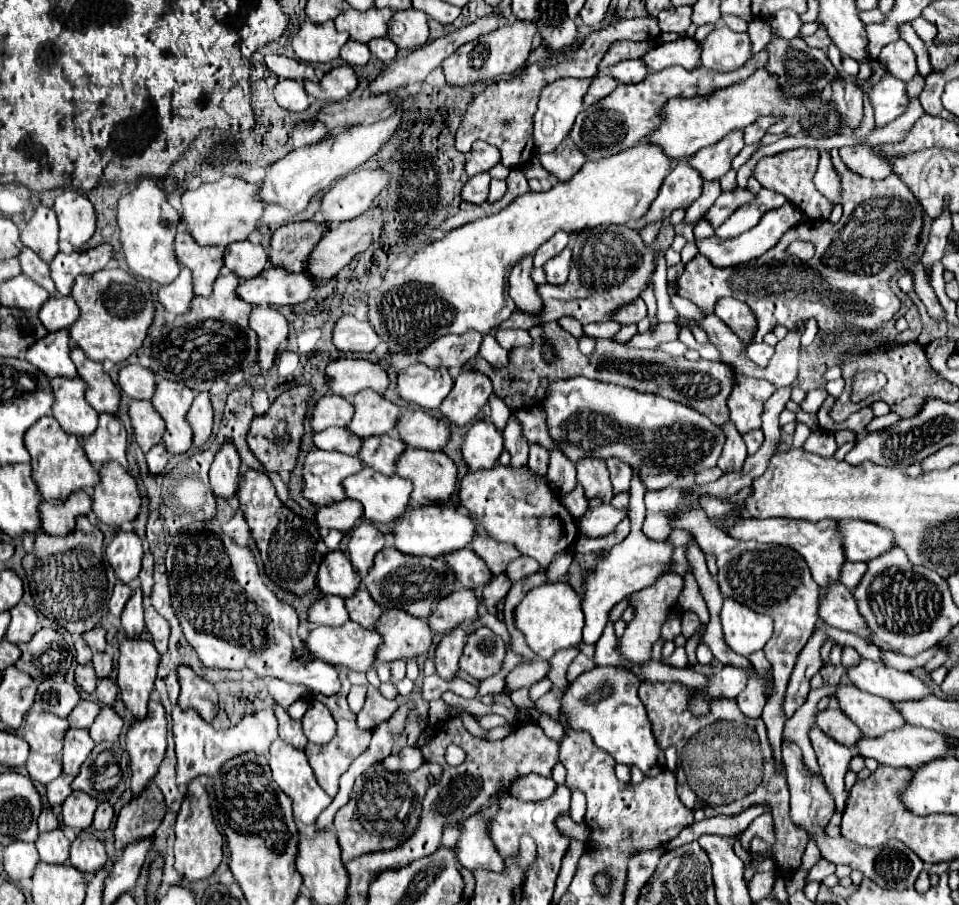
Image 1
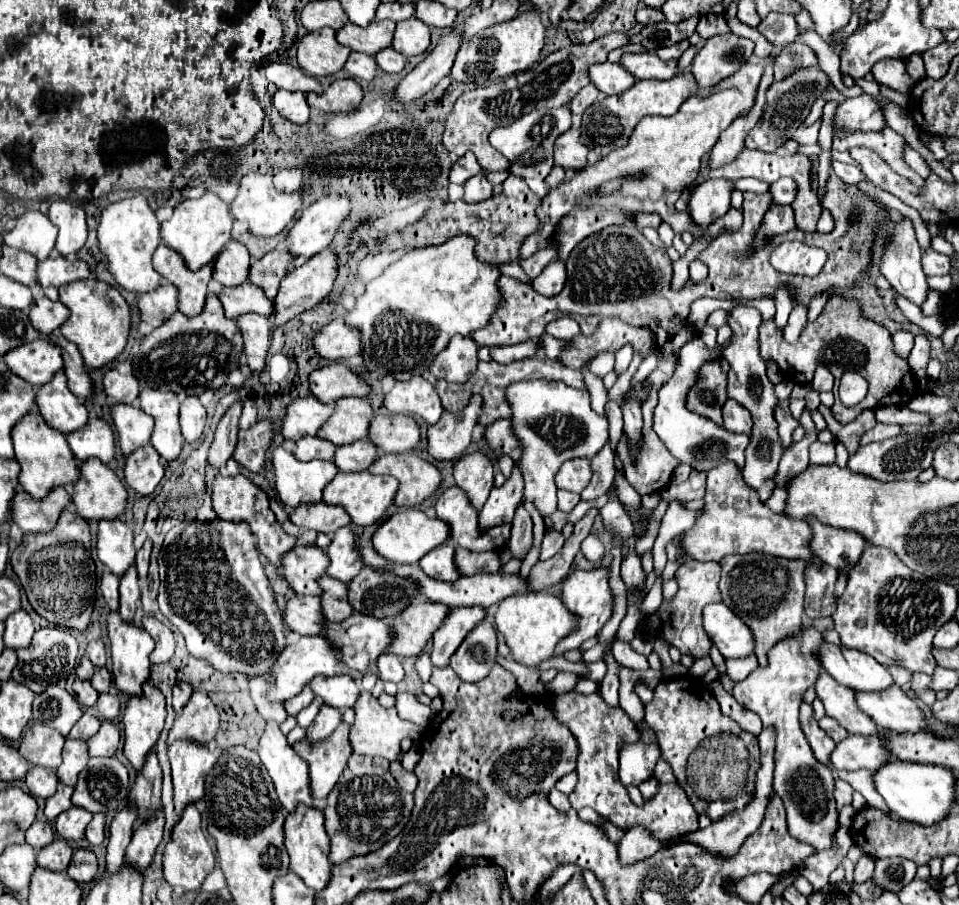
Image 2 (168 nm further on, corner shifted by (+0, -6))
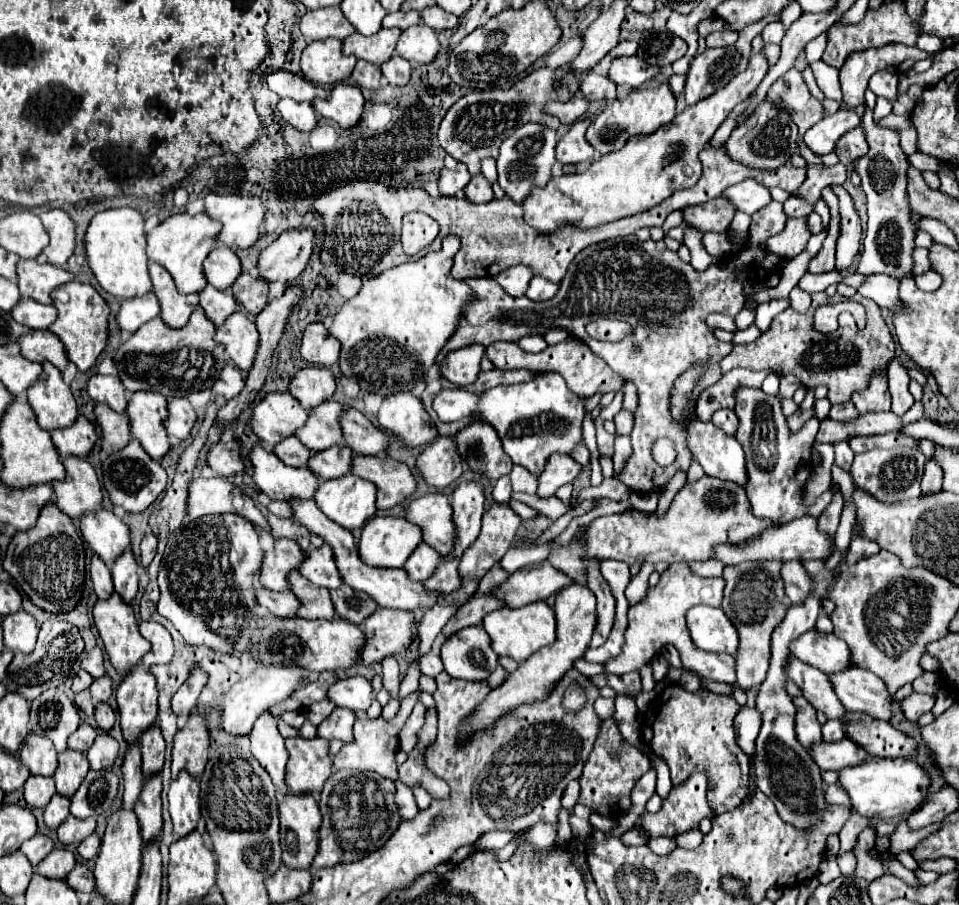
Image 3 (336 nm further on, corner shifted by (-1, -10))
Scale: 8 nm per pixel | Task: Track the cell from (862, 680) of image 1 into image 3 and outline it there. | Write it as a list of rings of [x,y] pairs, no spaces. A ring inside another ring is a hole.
[[[810,630],[798,642],[792,642],[792,654],[826,674],[838,674],[854,666],[846,642],[818,630]]]

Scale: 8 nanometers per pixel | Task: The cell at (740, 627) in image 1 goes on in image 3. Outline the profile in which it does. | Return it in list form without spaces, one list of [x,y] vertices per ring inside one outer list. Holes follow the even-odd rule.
[[[694,606],[686,614],[688,630],[694,644],[706,652],[738,652],[738,632],[734,624],[726,618],[722,608],[714,606]]]

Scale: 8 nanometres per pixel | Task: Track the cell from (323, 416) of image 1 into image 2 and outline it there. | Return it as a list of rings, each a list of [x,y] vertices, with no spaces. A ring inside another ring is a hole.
[[[303,396],[293,400],[279,426],[279,434],[285,440],[297,442],[303,436],[317,436],[317,430],[323,426],[323,422],[333,414],[331,404],[323,404],[313,396]]]

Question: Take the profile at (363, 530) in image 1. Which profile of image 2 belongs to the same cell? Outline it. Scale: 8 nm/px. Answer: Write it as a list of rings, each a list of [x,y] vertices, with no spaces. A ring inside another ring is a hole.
[[[349,526],[337,530],[331,538],[331,544],[325,550],[325,554],[329,556],[327,574],[331,578],[337,578],[339,582],[351,582],[363,568],[361,556],[355,550],[355,540],[357,534]]]

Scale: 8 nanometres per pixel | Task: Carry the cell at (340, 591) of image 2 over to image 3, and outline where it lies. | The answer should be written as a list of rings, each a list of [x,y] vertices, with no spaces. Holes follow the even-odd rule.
[[[298,570],[290,572],[290,588],[302,602],[302,610],[298,610],[298,616],[306,620],[332,620],[336,616],[328,588],[314,586]]]

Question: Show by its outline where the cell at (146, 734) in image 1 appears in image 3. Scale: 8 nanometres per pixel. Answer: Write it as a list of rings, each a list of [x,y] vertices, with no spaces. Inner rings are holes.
[[[136,666],[118,686],[116,702],[124,740],[136,744],[142,732],[158,720],[158,690],[154,676],[146,668]]]

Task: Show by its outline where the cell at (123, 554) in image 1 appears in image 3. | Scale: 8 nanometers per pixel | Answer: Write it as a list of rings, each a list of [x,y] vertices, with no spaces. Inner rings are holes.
[[[96,510],[84,514],[80,520],[80,530],[90,548],[112,566],[114,560],[130,546],[128,526],[112,510]]]

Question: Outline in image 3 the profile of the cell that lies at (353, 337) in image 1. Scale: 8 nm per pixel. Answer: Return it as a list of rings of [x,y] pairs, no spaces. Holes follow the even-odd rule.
[[[320,322],[306,326],[300,354],[306,362],[318,366],[334,366],[340,358],[340,342]]]

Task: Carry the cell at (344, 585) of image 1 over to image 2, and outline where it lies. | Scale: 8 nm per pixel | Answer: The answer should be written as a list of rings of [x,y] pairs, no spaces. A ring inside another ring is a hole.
[[[297,544],[293,550],[281,556],[279,576],[287,580],[287,584],[297,594],[313,594],[319,596],[321,588],[317,578],[325,574],[329,558],[317,546],[301,546]]]

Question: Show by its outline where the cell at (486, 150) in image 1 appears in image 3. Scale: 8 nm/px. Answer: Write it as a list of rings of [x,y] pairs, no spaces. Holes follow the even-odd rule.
[[[458,162],[458,166],[454,170],[444,168],[440,172],[440,180],[438,180],[438,188],[444,196],[456,196],[458,192],[464,190],[464,186],[470,182],[470,172],[468,166],[464,162]]]

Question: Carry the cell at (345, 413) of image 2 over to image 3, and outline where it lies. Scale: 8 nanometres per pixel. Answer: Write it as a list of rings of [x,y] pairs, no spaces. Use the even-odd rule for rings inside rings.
[[[330,400],[330,402],[324,402],[322,406],[312,408],[310,422],[306,422],[302,430],[298,430],[296,438],[300,438],[300,442],[314,452],[322,452],[330,446],[340,444],[344,440],[344,434],[338,418],[344,416],[346,410],[348,408],[336,400]]]

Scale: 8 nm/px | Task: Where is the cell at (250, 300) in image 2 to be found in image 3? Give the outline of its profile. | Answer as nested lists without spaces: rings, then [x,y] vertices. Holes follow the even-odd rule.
[[[206,286],[202,292],[200,292],[200,306],[206,310],[206,316],[216,324],[216,326],[222,326],[222,322],[240,310],[240,304],[236,302],[236,298],[228,292],[222,292],[222,290],[216,290],[214,286]]]

